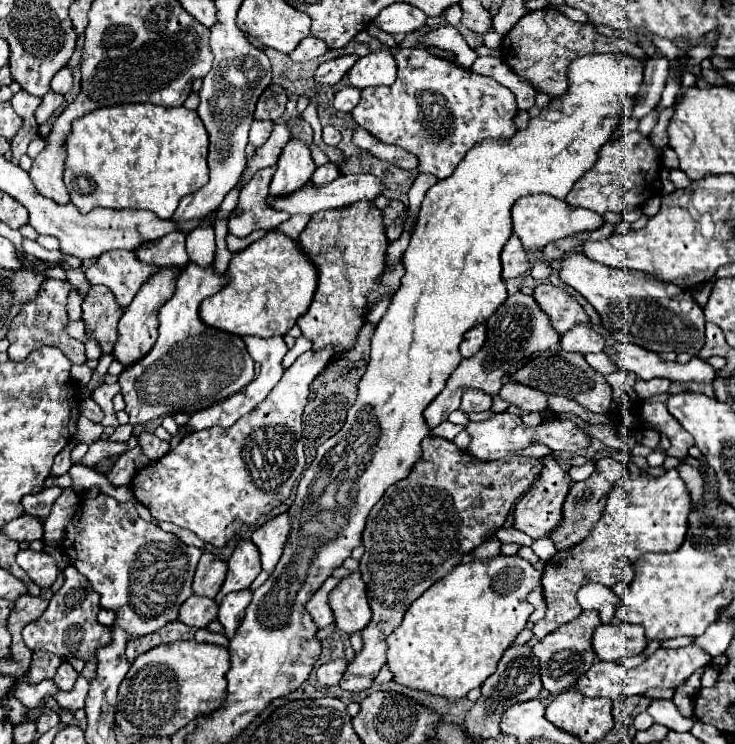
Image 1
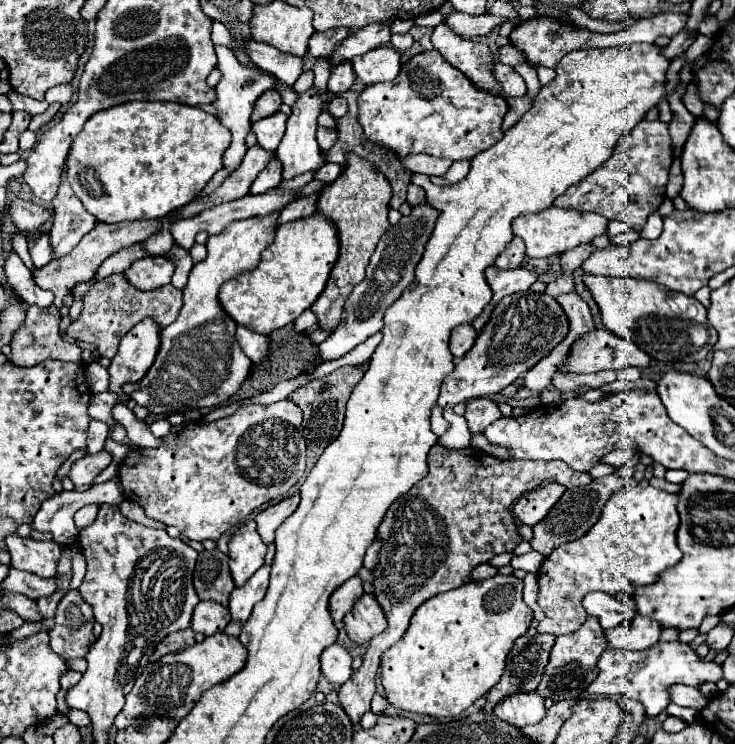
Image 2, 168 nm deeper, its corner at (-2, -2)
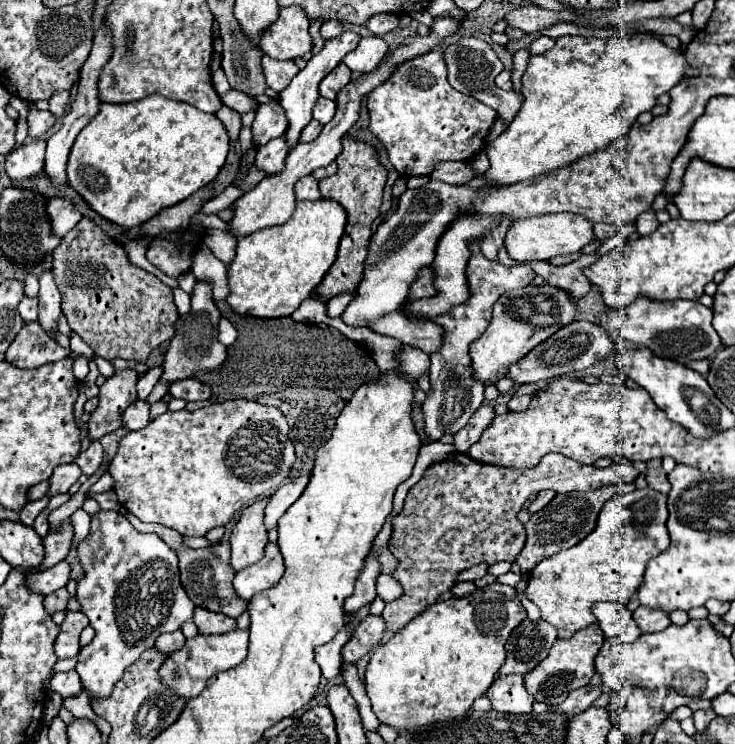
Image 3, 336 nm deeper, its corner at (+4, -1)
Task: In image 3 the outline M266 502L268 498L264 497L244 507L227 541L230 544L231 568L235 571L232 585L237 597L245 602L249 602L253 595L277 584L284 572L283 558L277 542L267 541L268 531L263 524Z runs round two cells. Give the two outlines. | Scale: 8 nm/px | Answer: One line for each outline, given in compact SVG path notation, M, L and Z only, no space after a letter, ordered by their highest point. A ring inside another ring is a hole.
M264 497L244 507L231 531L227 542L230 544L230 564L235 574L255 565L264 555L268 543L268 531L263 524L266 502L268 498Z
M268 542L260 561L235 574L232 582L235 594L249 602L253 595L277 584L283 572L283 558L277 542Z

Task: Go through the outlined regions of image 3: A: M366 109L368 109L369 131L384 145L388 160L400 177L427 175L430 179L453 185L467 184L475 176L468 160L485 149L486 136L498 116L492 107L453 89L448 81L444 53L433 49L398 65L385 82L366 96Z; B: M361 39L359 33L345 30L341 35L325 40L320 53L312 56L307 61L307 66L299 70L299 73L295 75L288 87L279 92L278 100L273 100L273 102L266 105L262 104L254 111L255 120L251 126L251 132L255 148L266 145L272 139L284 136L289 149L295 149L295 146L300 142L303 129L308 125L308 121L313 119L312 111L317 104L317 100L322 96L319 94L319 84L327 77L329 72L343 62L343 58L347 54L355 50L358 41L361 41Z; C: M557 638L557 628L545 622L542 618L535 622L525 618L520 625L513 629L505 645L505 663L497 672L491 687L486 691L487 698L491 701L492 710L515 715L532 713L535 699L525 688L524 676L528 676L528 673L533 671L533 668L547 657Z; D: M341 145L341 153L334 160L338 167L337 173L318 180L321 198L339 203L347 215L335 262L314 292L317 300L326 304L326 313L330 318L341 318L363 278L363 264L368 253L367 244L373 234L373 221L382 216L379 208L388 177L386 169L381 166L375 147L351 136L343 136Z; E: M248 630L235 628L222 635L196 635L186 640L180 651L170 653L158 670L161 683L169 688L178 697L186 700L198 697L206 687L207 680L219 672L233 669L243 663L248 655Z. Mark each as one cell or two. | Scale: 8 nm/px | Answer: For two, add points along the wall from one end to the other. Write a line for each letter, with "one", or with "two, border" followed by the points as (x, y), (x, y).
A: two, border (467, 162), (465, 160), (441, 160), (427, 175)
B: two, border (278, 99), (286, 116), (287, 126), (283, 133), (284, 135)
C: two, border (523, 676), (511, 673), (496, 678)
D: two, border (353, 293), (343, 292), (337, 294), (326, 304)
E: one

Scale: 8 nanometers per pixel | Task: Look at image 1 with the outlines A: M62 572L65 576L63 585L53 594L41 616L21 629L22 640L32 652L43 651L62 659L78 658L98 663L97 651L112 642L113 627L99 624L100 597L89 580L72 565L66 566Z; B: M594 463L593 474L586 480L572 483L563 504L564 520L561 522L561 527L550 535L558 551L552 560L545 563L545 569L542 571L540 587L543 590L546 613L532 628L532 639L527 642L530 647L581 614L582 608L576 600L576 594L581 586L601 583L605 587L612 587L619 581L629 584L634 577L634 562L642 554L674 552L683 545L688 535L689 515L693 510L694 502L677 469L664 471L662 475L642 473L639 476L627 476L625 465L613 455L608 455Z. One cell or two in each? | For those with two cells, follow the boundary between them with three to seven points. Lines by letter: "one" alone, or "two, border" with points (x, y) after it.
A: one
B: two, border (625, 475), (612, 486), (602, 515), (590, 532), (578, 543), (558, 551)

